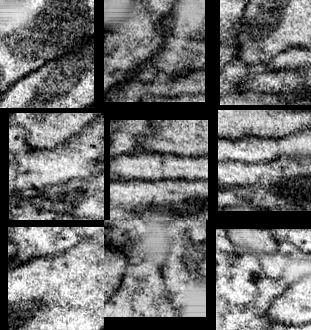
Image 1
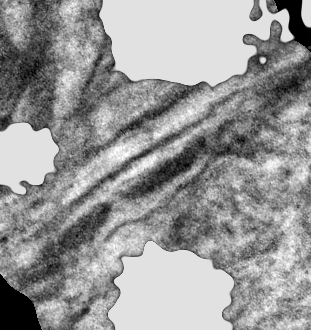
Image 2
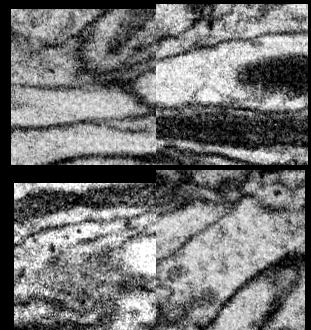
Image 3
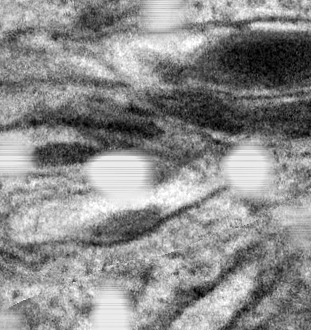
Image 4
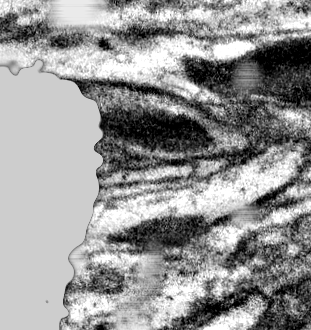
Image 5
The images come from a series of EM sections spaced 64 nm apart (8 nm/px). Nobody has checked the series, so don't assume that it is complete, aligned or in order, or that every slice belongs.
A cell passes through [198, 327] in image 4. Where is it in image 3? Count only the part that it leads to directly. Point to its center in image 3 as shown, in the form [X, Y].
[245, 313]

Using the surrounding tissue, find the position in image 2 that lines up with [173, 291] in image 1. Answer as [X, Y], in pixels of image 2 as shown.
[249, 241]

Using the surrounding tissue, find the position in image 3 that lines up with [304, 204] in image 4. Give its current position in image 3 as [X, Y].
[298, 231]

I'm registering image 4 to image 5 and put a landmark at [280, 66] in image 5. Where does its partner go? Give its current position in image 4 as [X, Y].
[232, 58]

